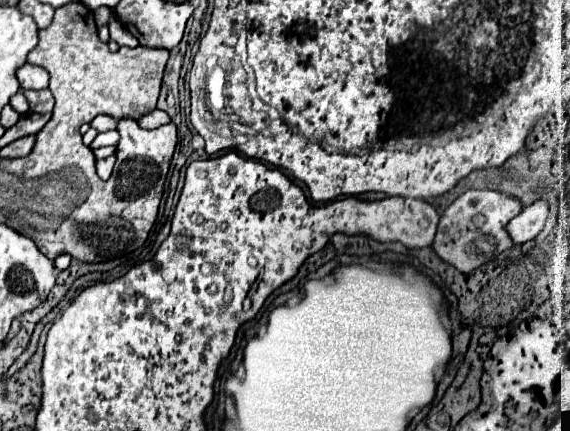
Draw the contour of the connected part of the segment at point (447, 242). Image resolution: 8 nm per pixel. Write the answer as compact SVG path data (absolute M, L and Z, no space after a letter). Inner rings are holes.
M484 189L484 191L466 191L460 195L440 217L438 233L434 239L434 251L444 259L446 263L454 263L456 269L470 273L476 267L488 263L490 259L498 257L502 251L512 247L512 237L506 231L506 225L512 217L516 217L522 211L522 201L514 195ZM474 215L484 215L486 221L482 227L476 227L472 223Z

